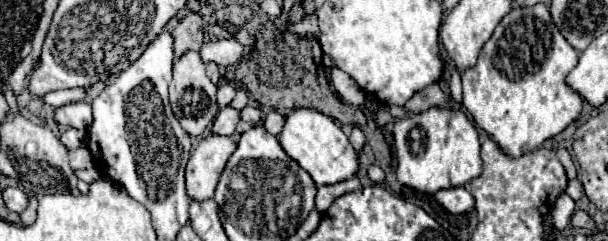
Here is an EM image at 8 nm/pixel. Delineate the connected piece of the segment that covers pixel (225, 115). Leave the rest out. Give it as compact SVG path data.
M225 106L217 112L209 130L211 130L211 134L219 134L219 136L233 136L237 120L239 120L239 110Z

